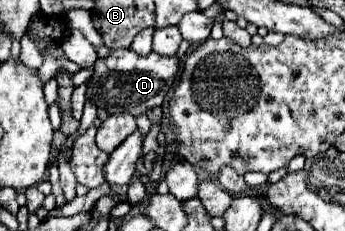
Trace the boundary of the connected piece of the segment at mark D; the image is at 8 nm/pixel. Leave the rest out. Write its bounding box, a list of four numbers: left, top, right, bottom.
[85,49,179,131]

